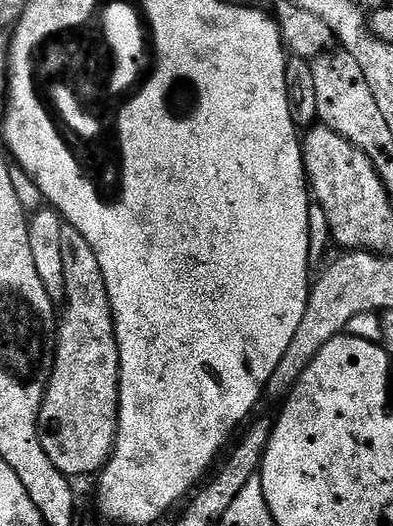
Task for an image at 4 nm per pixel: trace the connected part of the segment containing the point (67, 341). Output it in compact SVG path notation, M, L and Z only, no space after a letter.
M66 224L61 228L61 249L65 263L65 296L61 303L61 317L57 322L55 367L47 385L47 395L43 406L39 409L39 443L41 448L45 448L45 456L49 456L49 460L53 460L53 464L57 464L57 468L62 474L72 480L78 480L82 474L98 475L99 471L107 465L107 461L111 459L111 453L115 451L115 441L119 435L119 345L115 335L115 314L111 311L105 276L101 276L101 264L97 264L97 252L93 252L93 248L89 248L89 240L85 240L85 236L81 236L81 232L77 232L77 228Z

